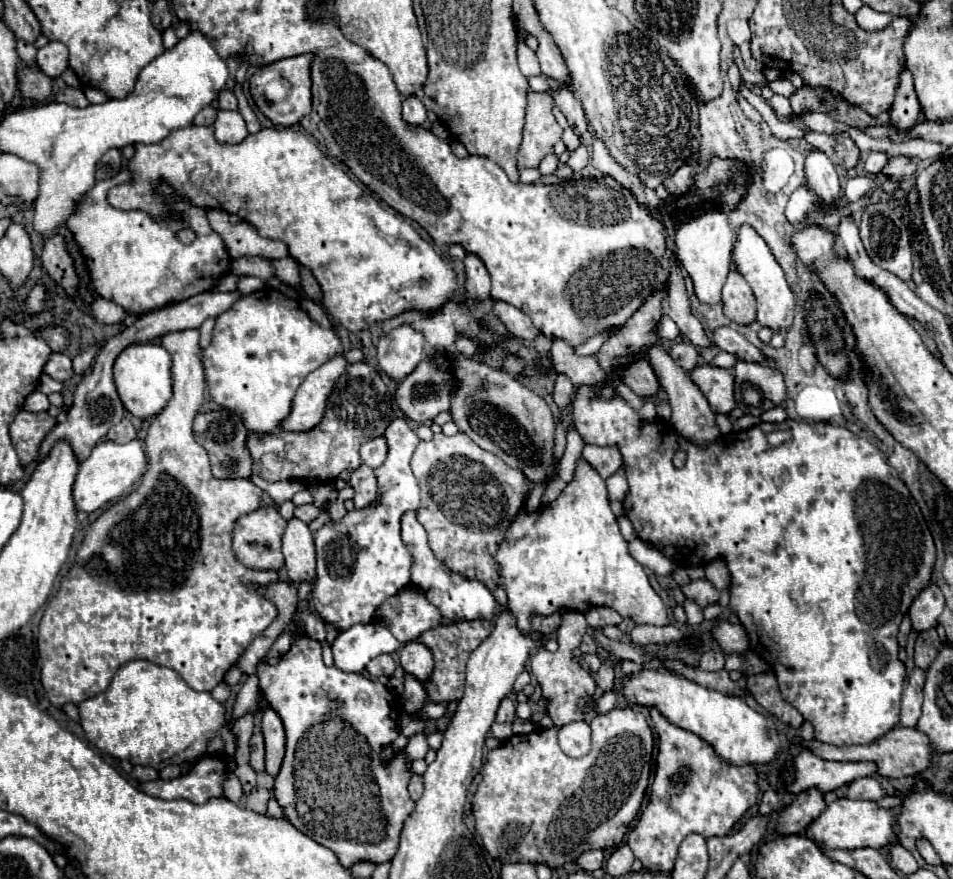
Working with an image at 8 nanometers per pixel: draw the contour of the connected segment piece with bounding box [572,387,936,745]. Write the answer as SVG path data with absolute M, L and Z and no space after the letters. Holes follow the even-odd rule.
M580 387L576 391L572 409L574 409L572 417L574 417L576 431L586 443L620 447L624 465L628 469L628 483L630 483L630 491L624 499L624 513L630 517L642 541L654 545L674 563L684 567L694 563L696 565L708 563L716 557L726 559L732 575L730 609L738 613L740 623L744 625L750 637L750 651L758 653L768 665L772 665L782 697L790 705L794 705L806 721L812 723L818 741L832 743L832 745L870 745L870 741L876 741L878 737L886 735L892 727L900 723L900 701L902 701L902 691L908 673L906 673L906 665L898 659L898 639L896 639L898 625L902 621L902 615L908 611L910 603L914 601L914 597L920 593L920 589L930 583L936 549L920 507L912 499L906 485L898 479L894 469L890 469L886 457L876 445L854 435L846 427L786 419L782 423L758 423L746 431L732 431L728 435L722 435L718 441L714 441L708 447L698 447L688 439L684 439L682 435L678 435L668 421L654 419L650 423L644 423L638 419L638 413L622 397L604 401L594 397L590 387ZM678 449L686 451L688 455L686 465L682 469L676 469L672 465L672 457ZM864 625L866 625L866 637L870 637L872 643L878 645L864 645Z

